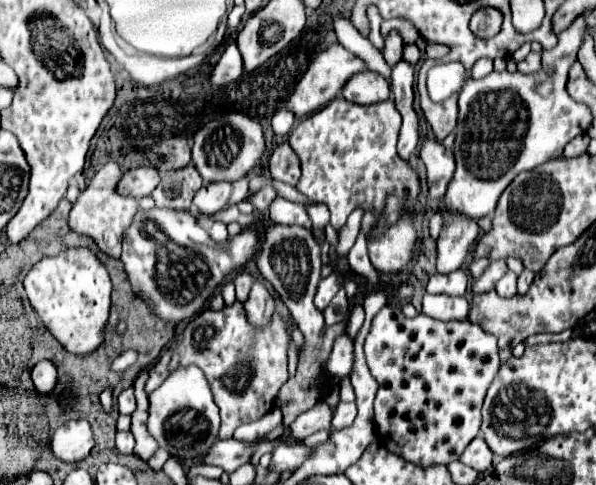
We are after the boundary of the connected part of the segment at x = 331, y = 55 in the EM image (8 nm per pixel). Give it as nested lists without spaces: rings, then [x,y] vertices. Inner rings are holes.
[[[334,43],[330,45],[328,49],[324,49],[322,53],[318,53],[318,57],[314,59],[314,63],[308,67],[308,71],[304,73],[304,77],[296,83],[292,95],[288,97],[286,101],[286,109],[290,113],[294,113],[296,119],[300,117],[306,117],[306,115],[312,115],[316,113],[318,109],[324,109],[338,93],[340,89],[344,87],[344,83],[354,75],[358,73],[360,69],[364,69],[364,61],[358,59],[356,55],[352,55],[350,51],[346,51],[340,43]]]

